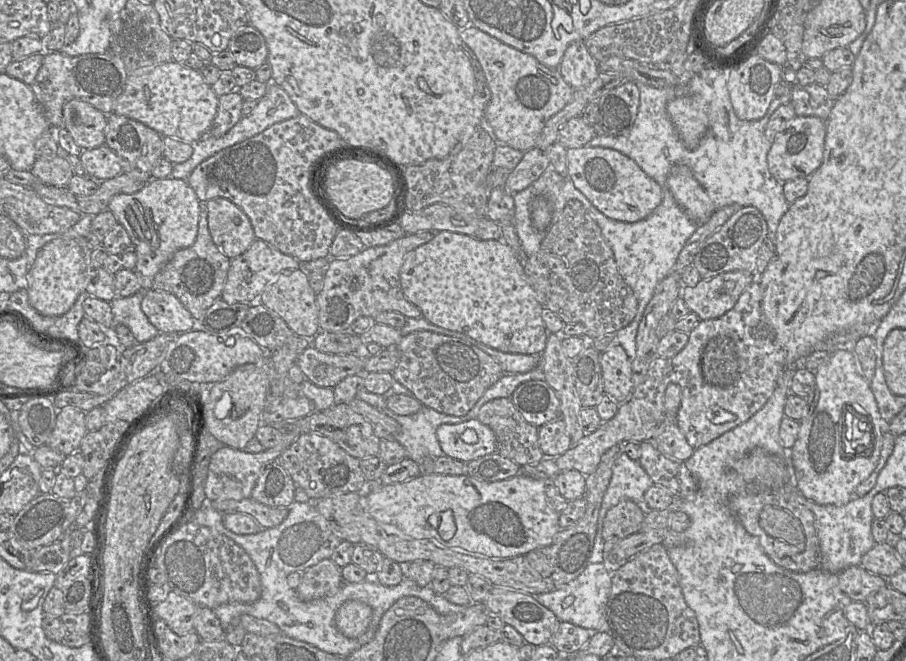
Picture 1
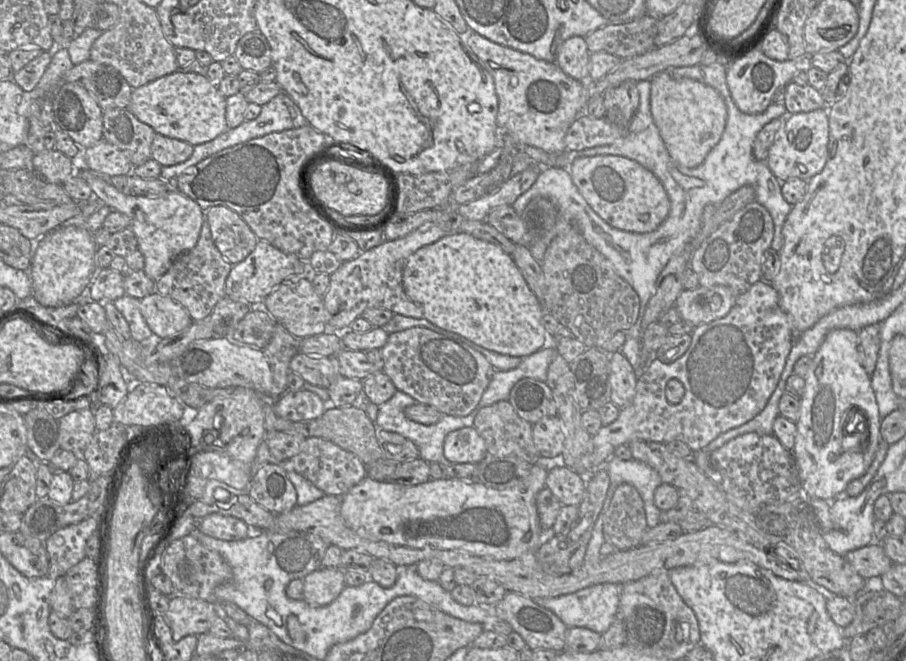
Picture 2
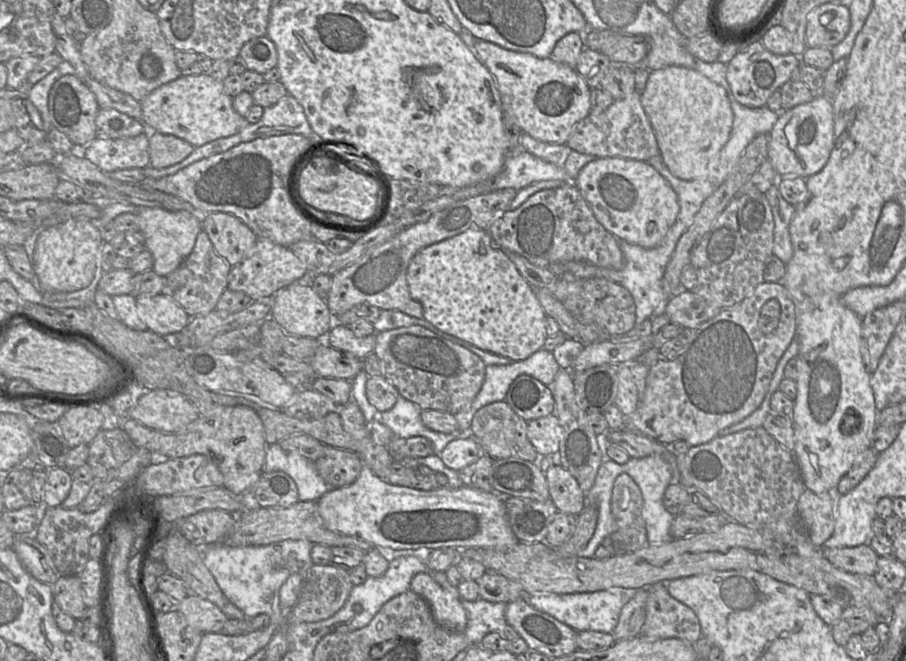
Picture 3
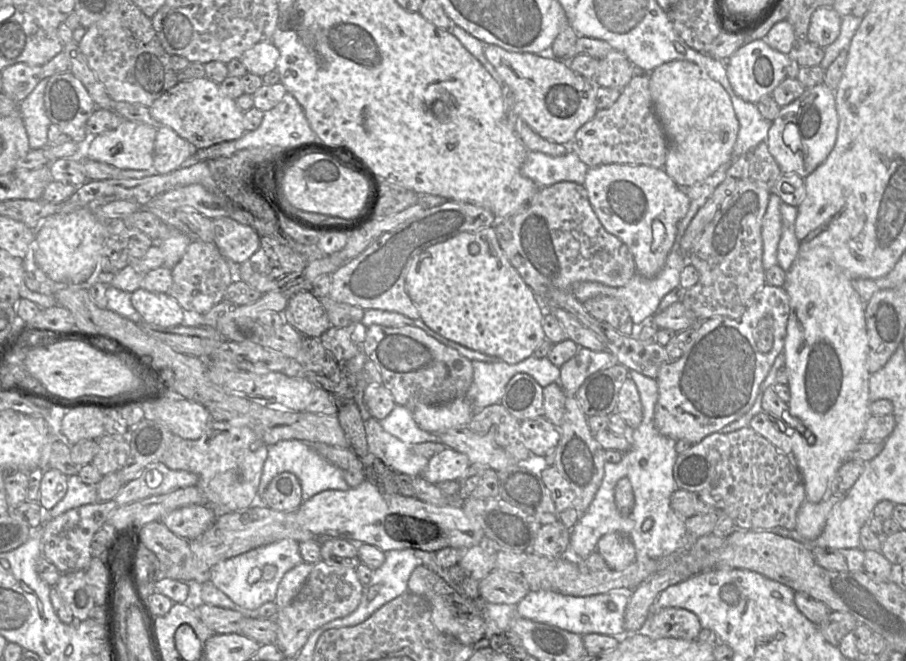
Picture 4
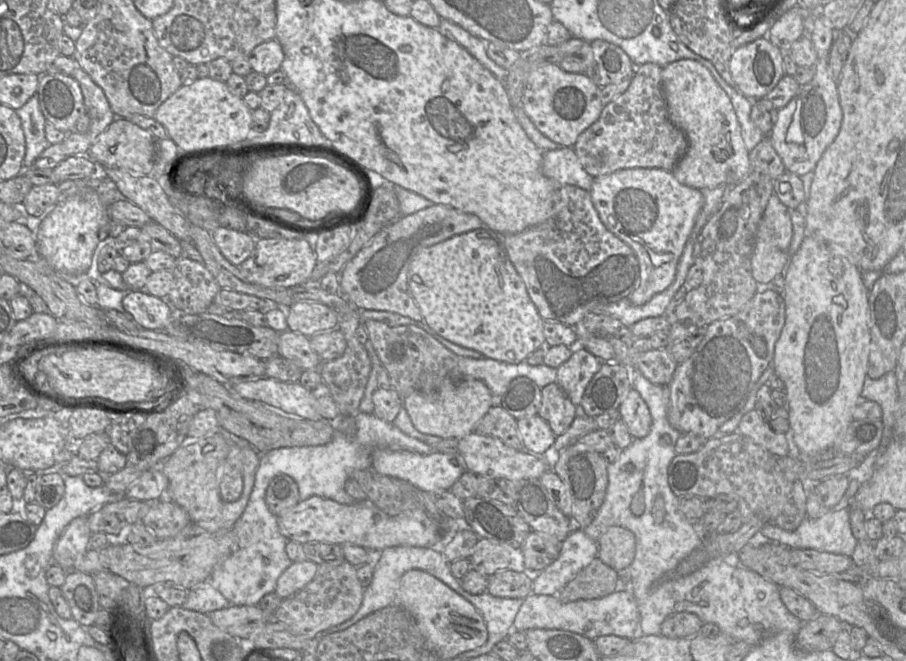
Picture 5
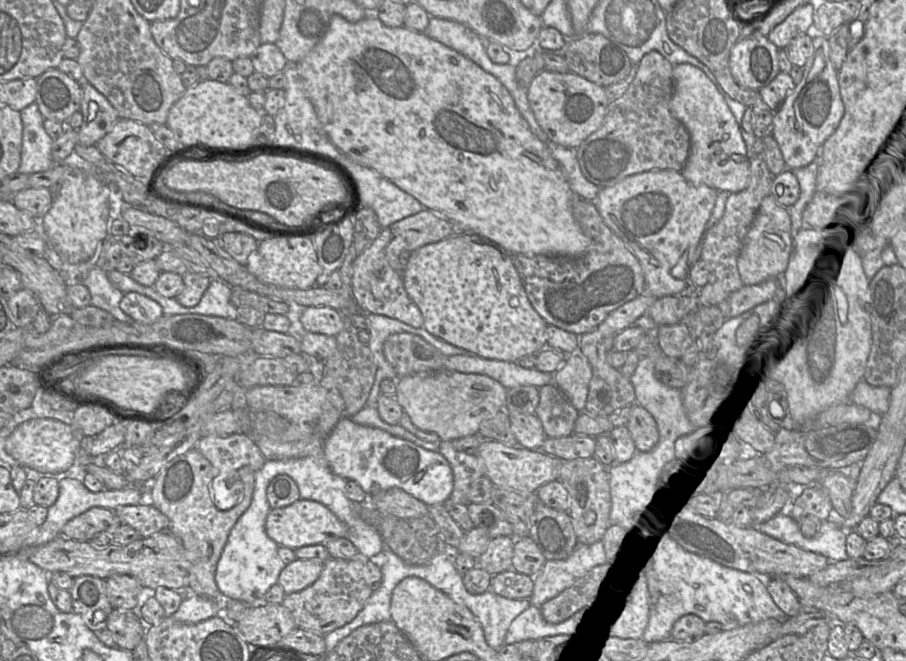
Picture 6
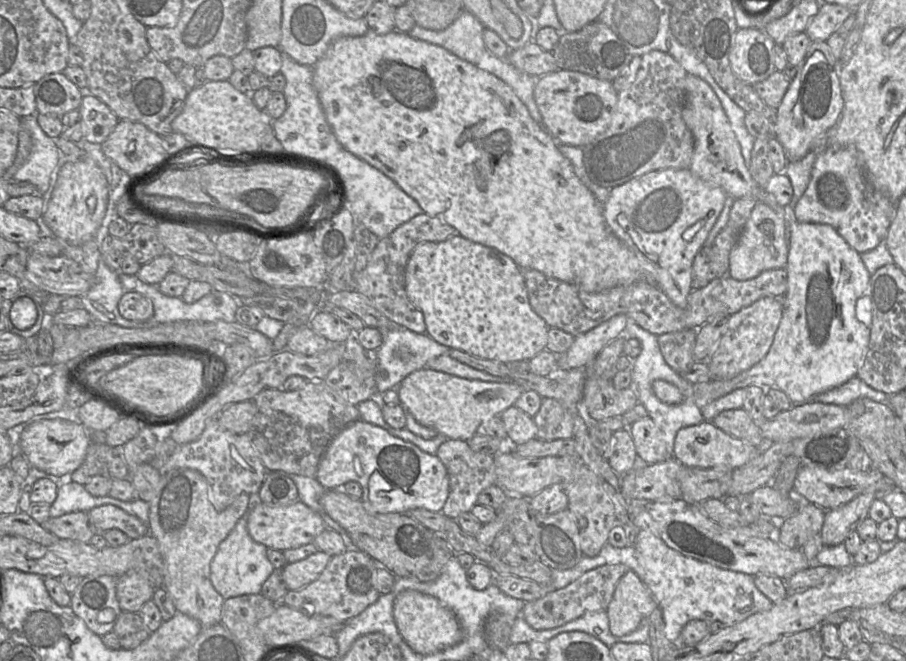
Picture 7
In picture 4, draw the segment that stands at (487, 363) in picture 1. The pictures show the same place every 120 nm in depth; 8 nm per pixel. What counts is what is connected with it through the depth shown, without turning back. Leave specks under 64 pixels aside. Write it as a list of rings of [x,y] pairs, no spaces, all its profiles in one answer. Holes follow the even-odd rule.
[[[373,324],[368,328],[362,349],[368,359],[378,365],[383,384],[390,389],[397,405],[406,406],[412,412],[417,405],[444,404],[466,397],[473,382],[472,361],[417,326],[389,327]]]

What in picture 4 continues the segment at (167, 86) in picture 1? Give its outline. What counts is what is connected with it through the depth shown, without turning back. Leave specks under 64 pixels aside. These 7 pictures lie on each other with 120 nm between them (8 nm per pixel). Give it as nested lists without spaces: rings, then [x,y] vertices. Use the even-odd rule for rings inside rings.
[[[207,77],[180,81],[149,107],[151,117],[160,126],[169,127],[196,149],[239,139],[246,133],[244,114],[232,99],[221,92],[220,85]]]

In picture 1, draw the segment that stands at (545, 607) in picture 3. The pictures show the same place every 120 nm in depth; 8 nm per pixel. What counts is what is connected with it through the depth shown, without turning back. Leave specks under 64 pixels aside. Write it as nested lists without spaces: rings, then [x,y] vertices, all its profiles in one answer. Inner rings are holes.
[[[605,562],[589,563],[573,580],[550,592],[534,597],[541,605],[551,610],[560,621],[588,629],[592,633],[604,629],[606,605],[611,584],[610,568]]]

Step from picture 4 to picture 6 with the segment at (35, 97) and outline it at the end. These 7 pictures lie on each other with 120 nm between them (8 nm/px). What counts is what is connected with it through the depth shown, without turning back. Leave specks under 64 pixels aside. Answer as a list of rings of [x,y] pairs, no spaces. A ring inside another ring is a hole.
[[[36,102],[20,111],[23,124],[21,160],[18,172],[31,175],[52,168],[53,141],[44,129],[44,117]]]

